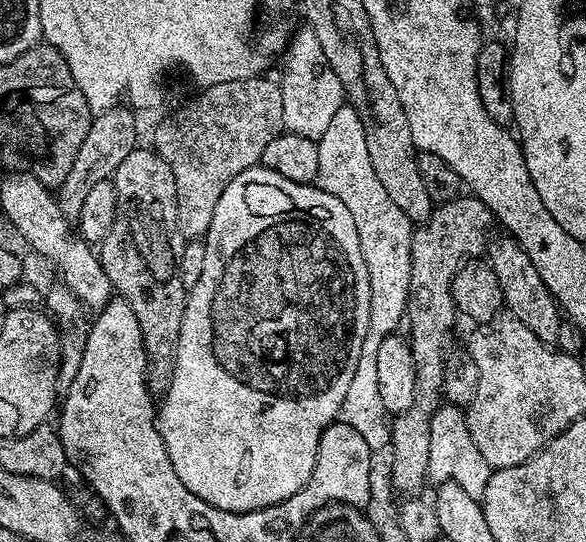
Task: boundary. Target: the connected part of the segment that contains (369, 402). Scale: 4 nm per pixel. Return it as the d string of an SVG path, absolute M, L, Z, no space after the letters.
M351 105L342 106L327 132L316 139L319 148L319 172L317 184L328 194L347 204L351 218L355 220L359 232L360 251L367 264L369 277L369 319L367 336L359 352L359 364L351 384L343 396L337 418L343 424L351 424L363 440L367 440L370 450L380 452L387 446L387 415L383 408L383 399L379 397L379 380L375 373L375 360L379 353L379 344L387 340L389 334L398 333L397 325L406 321L409 285L411 284L411 240L415 229L414 223L403 210L388 196L383 184L371 168L371 156L367 156L367 136L363 136L363 124Z

